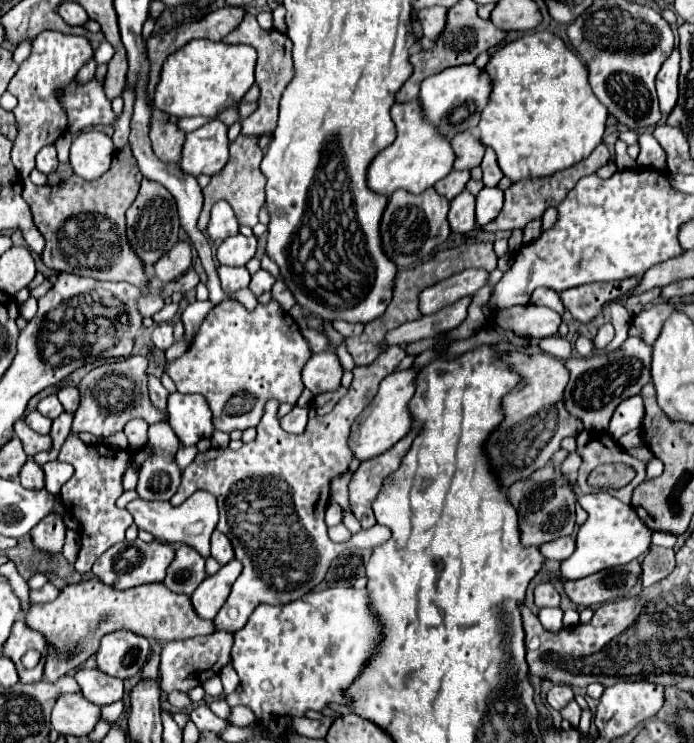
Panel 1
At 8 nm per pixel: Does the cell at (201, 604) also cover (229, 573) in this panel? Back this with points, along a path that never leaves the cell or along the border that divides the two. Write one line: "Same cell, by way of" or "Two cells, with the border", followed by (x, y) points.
Same cell, by way of (218, 585)

